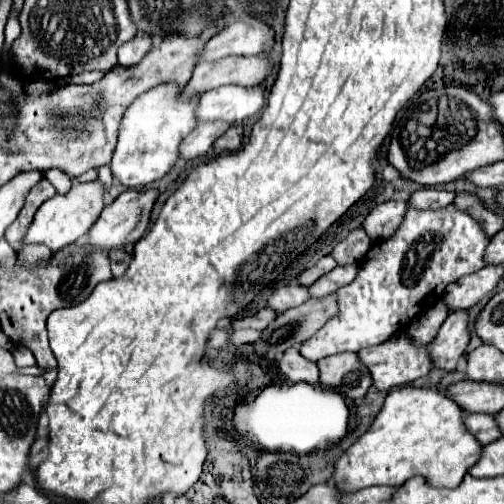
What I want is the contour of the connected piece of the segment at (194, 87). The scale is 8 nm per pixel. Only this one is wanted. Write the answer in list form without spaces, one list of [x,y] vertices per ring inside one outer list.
[[[225,57],[219,61],[197,63],[191,81],[187,83],[187,95],[201,95],[221,85],[255,85],[263,83],[271,73],[275,61],[267,57]]]

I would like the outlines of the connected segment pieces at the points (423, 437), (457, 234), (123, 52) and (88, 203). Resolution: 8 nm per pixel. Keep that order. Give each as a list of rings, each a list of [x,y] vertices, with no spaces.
[[[401,387],[389,391],[381,411],[377,413],[371,427],[339,457],[333,461],[333,485],[339,493],[355,493],[371,485],[403,485],[409,477],[421,475],[431,487],[457,487],[469,467],[479,459],[481,445],[463,425],[463,411],[457,403],[445,397],[443,391],[419,389],[419,387]]]
[[[453,205],[435,209],[435,211],[413,211],[413,207],[407,209],[403,223],[397,227],[397,231],[391,237],[377,241],[367,251],[367,255],[359,263],[357,277],[347,287],[339,287],[335,291],[337,305],[339,305],[337,317],[327,321],[313,337],[309,337],[301,345],[301,349],[299,349],[301,355],[309,361],[319,361],[323,357],[337,355],[343,351],[357,353],[359,349],[387,341],[395,333],[403,331],[411,323],[409,319],[417,317],[425,309],[433,307],[437,303],[437,297],[443,295],[443,291],[449,283],[453,283],[455,279],[459,279],[463,275],[483,269],[485,267],[483,251],[485,251],[487,243],[489,243],[489,239],[483,233],[483,229],[479,227],[479,223],[473,217],[469,217],[465,211],[457,211]]]
[[[139,33],[133,39],[129,39],[127,43],[123,43],[117,51],[119,57],[119,65],[123,67],[131,67],[131,63],[139,63],[139,59],[143,59],[143,55],[151,49],[151,35],[147,33]]]
[[[99,179],[95,181],[85,181],[85,183],[75,183],[65,195],[55,195],[47,199],[39,211],[35,213],[35,219],[25,235],[25,245],[27,243],[45,243],[51,251],[59,251],[61,247],[79,241],[89,233],[93,223],[99,219],[103,207],[105,207],[105,193],[107,189]]]

